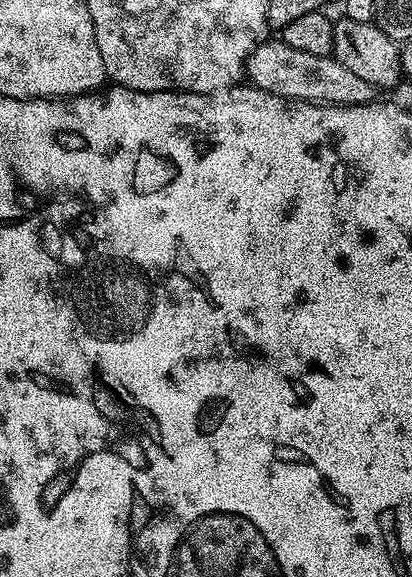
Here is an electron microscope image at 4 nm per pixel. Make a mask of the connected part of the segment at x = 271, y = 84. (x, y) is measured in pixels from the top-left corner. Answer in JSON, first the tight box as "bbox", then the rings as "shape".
{"bbox":[245,39,377,106],"shape":[[[281,39],[265,40],[254,49],[247,59],[245,77],[254,88],[286,97],[288,101],[310,101],[322,106],[364,105],[377,97],[375,86],[341,67],[335,56],[322,57],[296,51]]]}

